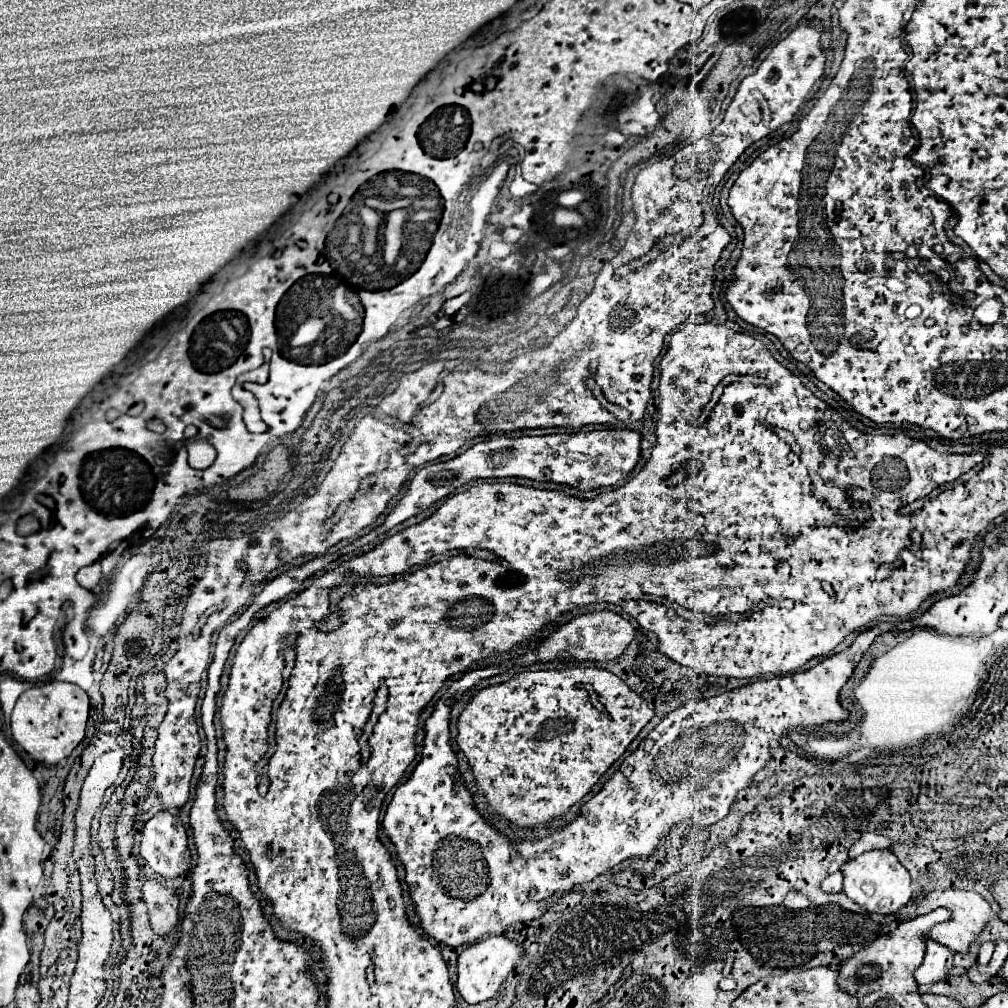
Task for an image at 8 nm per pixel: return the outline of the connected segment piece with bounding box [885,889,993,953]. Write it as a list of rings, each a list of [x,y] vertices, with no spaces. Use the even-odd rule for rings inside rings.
[[[945,889],[945,891],[931,891],[931,893],[923,893],[921,897],[917,899],[911,899],[903,909],[899,909],[897,913],[891,913],[891,915],[885,915],[887,921],[897,921],[897,923],[903,923],[903,921],[909,921],[909,919],[915,919],[919,915],[930,913],[938,907],[945,907],[951,911],[951,919],[945,921],[945,923],[939,923],[935,927],[931,927],[925,937],[927,939],[933,939],[945,947],[949,947],[951,951],[959,951],[959,953],[967,953],[969,949],[969,943],[975,939],[975,935],[985,927],[985,923],[989,921],[991,917],[991,905],[979,895],[979,893],[971,893],[971,891],[957,891],[957,889]]]

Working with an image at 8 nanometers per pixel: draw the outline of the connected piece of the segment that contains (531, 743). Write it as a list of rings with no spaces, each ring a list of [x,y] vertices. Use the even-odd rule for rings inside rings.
[[[571,667],[571,669],[565,669],[565,671],[525,671],[525,673],[519,673],[515,675],[511,681],[507,683],[501,683],[501,685],[493,685],[493,687],[487,687],[483,691],[479,691],[469,703],[467,707],[463,709],[461,717],[459,717],[459,735],[457,735],[457,743],[459,747],[463,749],[463,753],[469,757],[469,765],[473,769],[473,775],[475,775],[475,781],[479,785],[479,789],[483,791],[483,795],[487,797],[487,803],[489,807],[505,817],[507,821],[511,821],[513,825],[519,825],[519,827],[543,827],[545,823],[549,823],[551,819],[557,819],[561,817],[563,813],[567,813],[567,809],[571,805],[575,805],[577,801],[581,801],[589,791],[591,787],[599,781],[599,777],[613,765],[613,761],[617,761],[628,749],[629,743],[639,735],[639,731],[653,719],[655,711],[653,707],[637,707],[637,695],[633,693],[627,693],[623,695],[623,713],[615,713],[615,715],[609,715],[609,727],[607,727],[607,715],[603,715],[601,711],[597,711],[591,701],[589,701],[589,694],[596,693],[593,686],[589,681],[577,680],[577,667]]]

